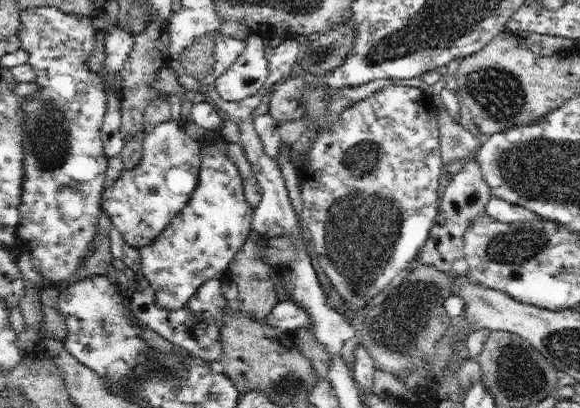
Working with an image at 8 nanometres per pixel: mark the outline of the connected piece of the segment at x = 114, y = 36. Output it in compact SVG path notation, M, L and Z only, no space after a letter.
M113 25L107 31L104 39L105 68L110 73L108 76L116 77L123 69L123 62L128 58L129 52L132 50L134 37L131 36L129 30L121 28L121 26Z

